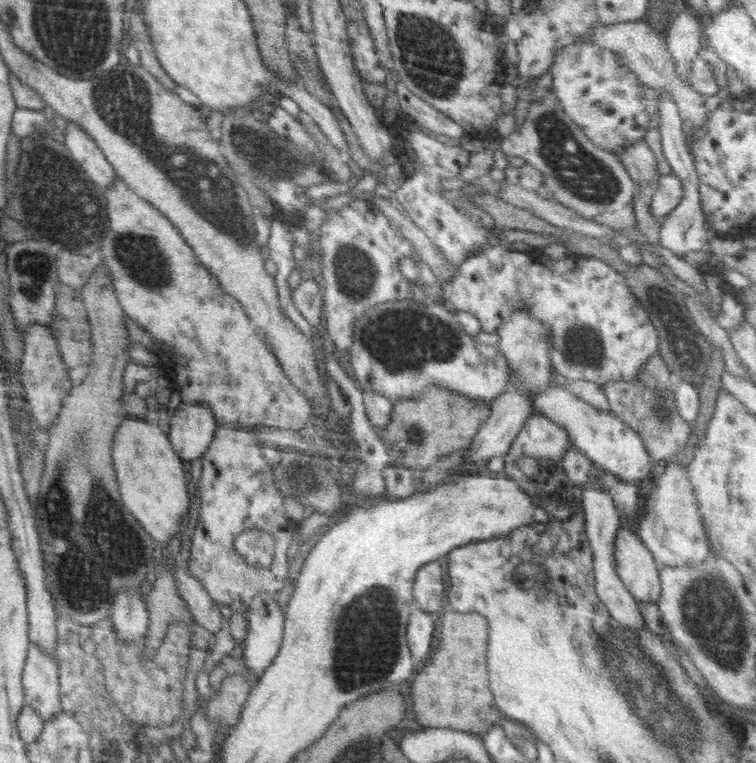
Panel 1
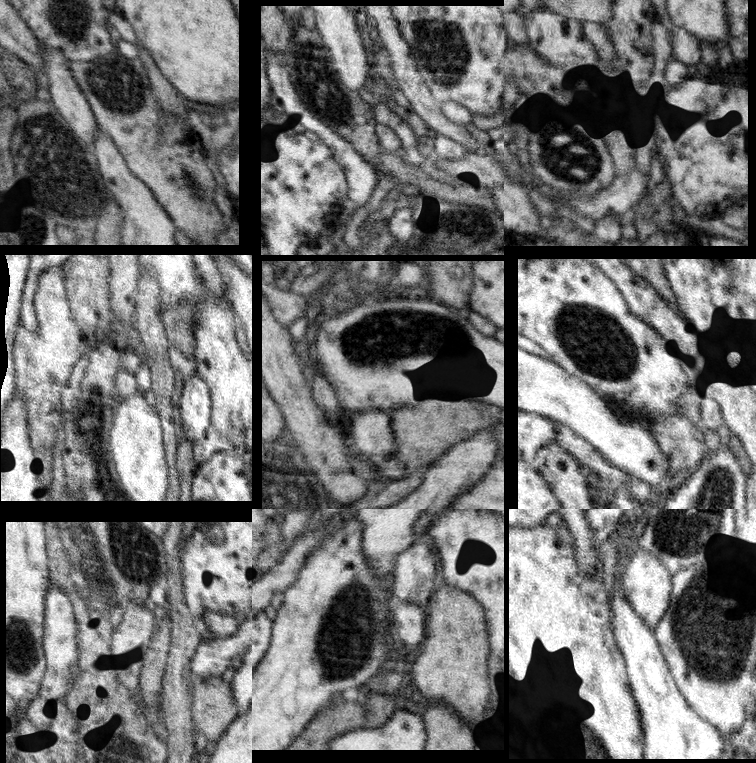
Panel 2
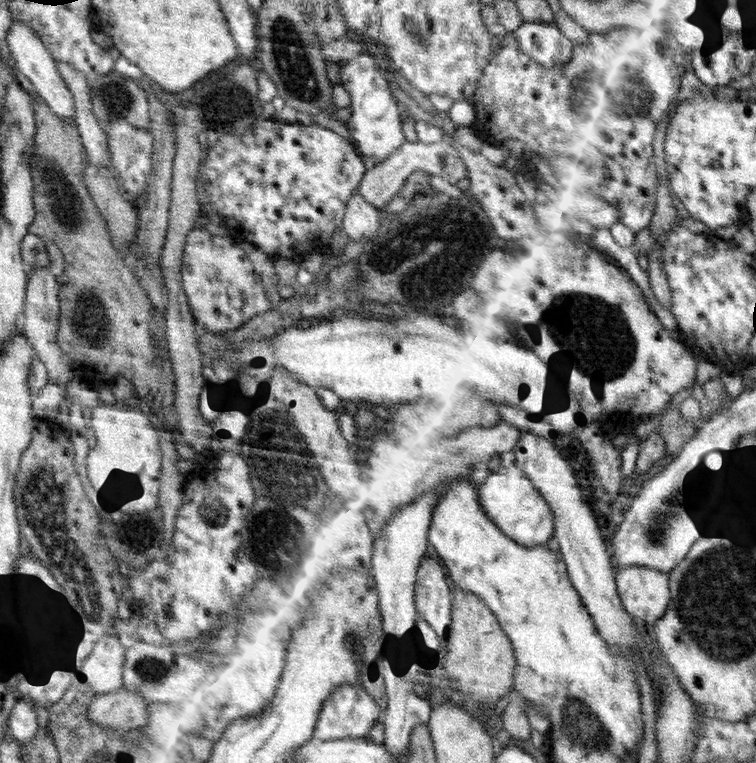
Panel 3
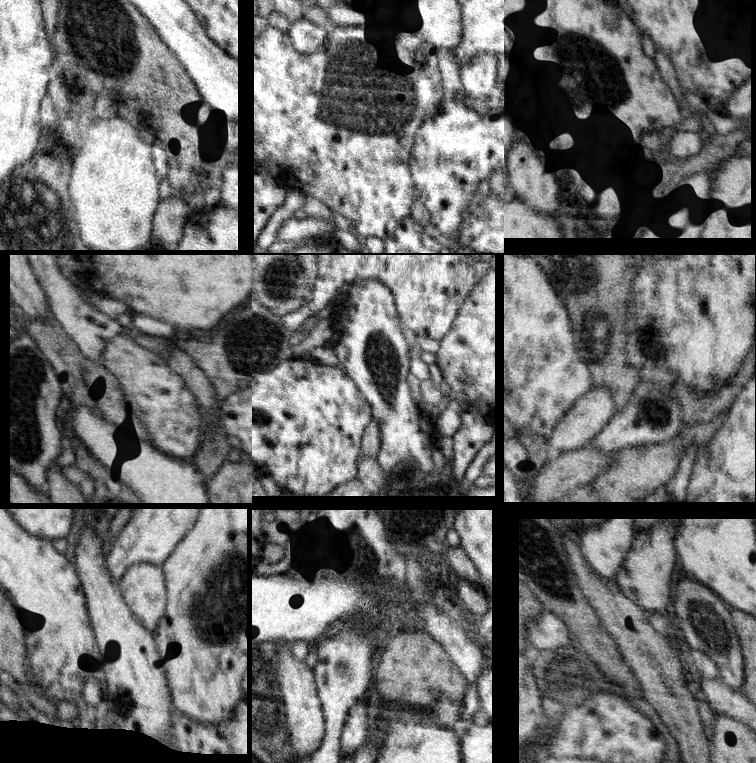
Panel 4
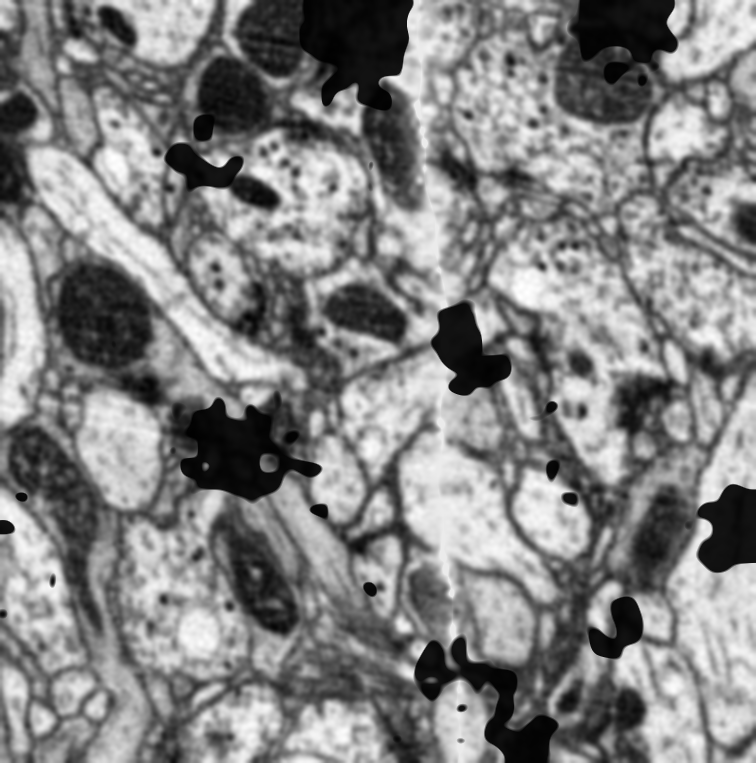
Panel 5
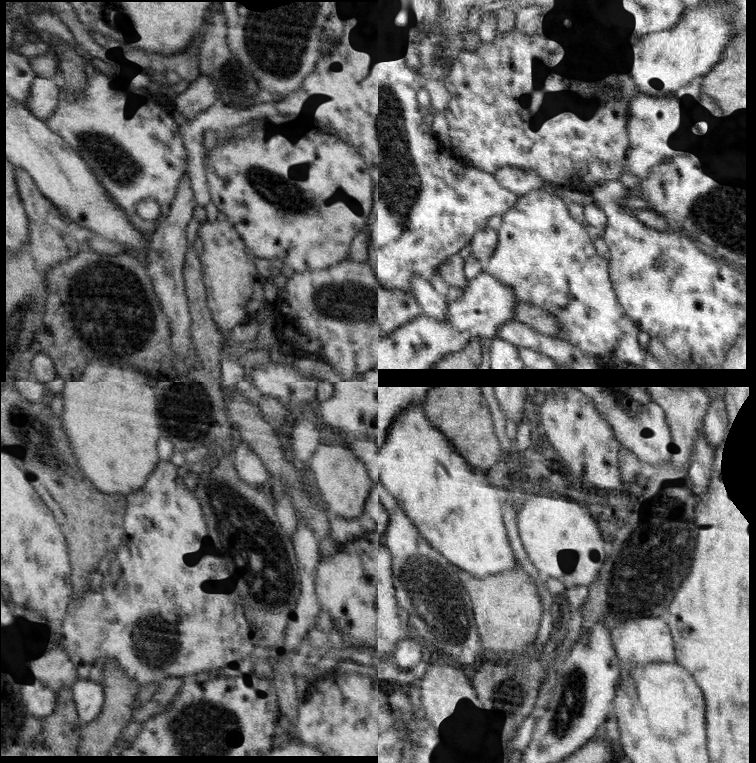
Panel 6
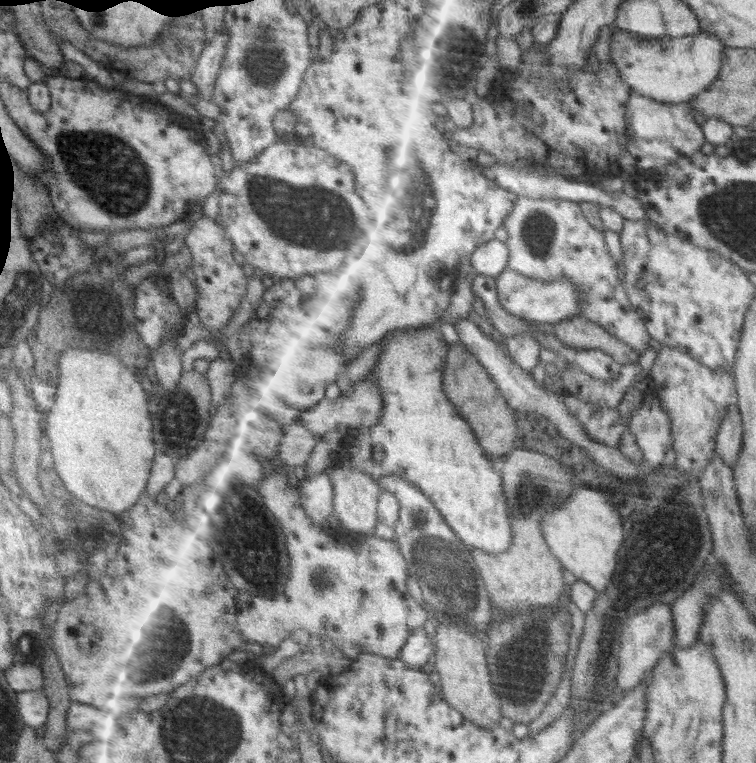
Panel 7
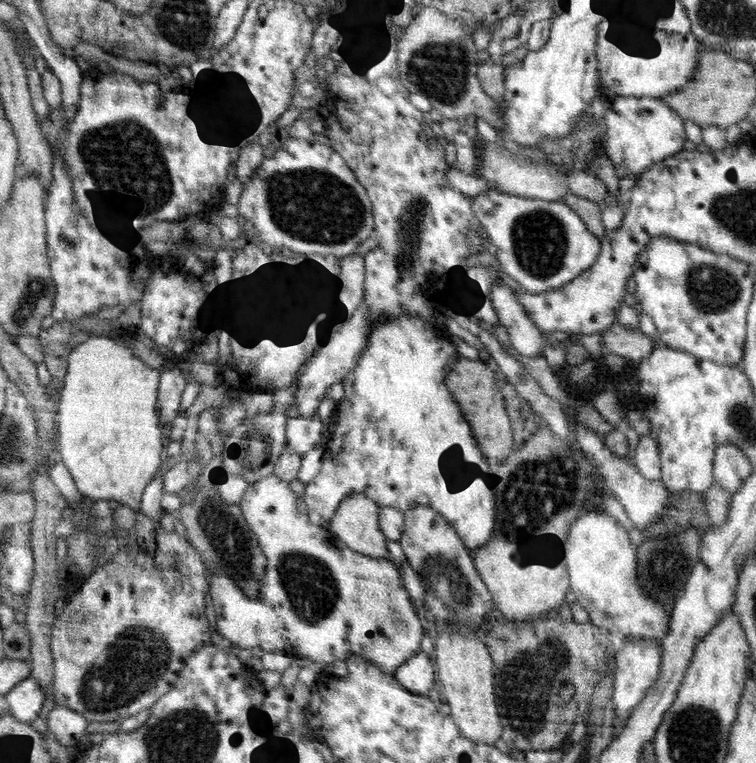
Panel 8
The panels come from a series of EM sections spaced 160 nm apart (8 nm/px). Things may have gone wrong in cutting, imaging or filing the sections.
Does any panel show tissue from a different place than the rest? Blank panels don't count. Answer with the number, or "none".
none

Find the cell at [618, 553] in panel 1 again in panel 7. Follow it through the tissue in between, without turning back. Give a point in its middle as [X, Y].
[648, 636]

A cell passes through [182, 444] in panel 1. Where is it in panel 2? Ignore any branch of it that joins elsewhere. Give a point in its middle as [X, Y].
[195, 407]

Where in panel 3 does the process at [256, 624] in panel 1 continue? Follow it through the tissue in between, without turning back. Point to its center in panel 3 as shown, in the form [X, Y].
[250, 666]

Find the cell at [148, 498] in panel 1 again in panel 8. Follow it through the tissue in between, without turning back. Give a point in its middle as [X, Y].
[108, 435]

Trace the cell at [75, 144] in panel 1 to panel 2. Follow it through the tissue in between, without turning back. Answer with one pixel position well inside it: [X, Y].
[67, 96]

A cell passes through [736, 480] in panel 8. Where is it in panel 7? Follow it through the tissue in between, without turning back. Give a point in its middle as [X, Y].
[729, 439]

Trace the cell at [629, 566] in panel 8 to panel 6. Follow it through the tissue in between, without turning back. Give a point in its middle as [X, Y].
[560, 537]

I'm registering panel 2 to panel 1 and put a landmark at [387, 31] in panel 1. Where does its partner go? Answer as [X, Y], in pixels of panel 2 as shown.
[407, 44]

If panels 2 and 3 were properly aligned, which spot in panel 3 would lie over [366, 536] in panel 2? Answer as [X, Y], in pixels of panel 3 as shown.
[381, 537]

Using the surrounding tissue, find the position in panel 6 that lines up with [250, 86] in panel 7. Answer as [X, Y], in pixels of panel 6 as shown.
[260, 78]

